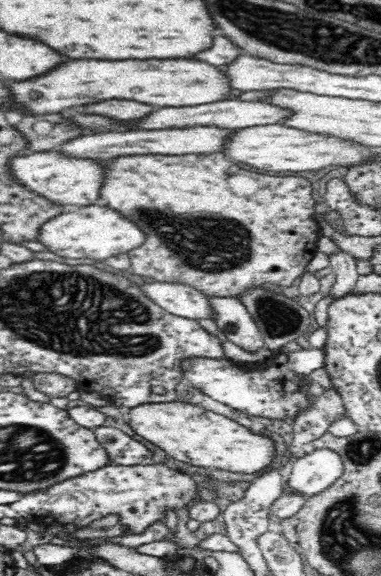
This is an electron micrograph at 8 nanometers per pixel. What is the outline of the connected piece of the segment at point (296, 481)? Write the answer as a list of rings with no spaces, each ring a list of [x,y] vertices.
[[[329,449],[307,450],[293,462],[293,468],[283,491],[297,493],[307,500],[329,488],[343,474],[343,463],[337,453]]]

